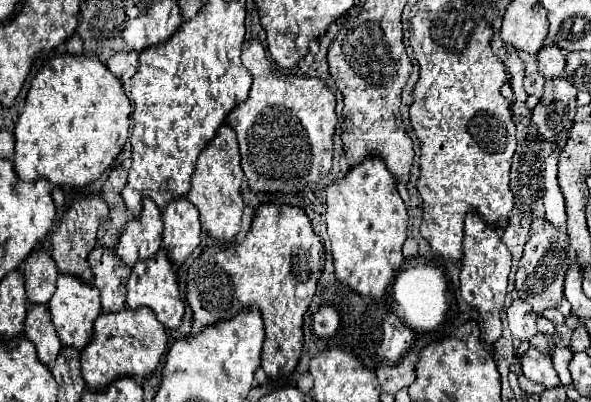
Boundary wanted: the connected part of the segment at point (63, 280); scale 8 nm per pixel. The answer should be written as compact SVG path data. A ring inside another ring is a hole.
M59 274L57 278L57 290L53 298L47 304L51 312L51 320L55 324L55 330L63 342L63 346L73 346L81 350L85 344L89 344L89 338L93 336L93 322L101 314L101 296L97 286L91 282L83 282L77 276L69 274Z

